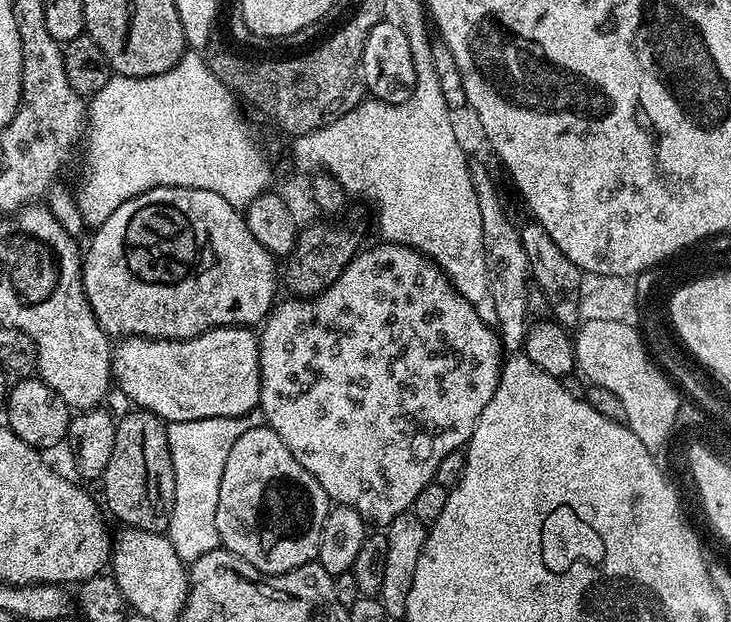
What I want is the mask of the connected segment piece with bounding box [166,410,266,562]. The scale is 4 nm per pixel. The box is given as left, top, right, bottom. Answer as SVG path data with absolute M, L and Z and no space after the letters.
M257 410L234 418L198 418L190 422L171 422L167 425L170 458L174 462L174 506L168 523L167 538L178 558L191 562L221 547L218 534L218 486L222 486L222 470L230 446L251 428L265 427L263 412Z

